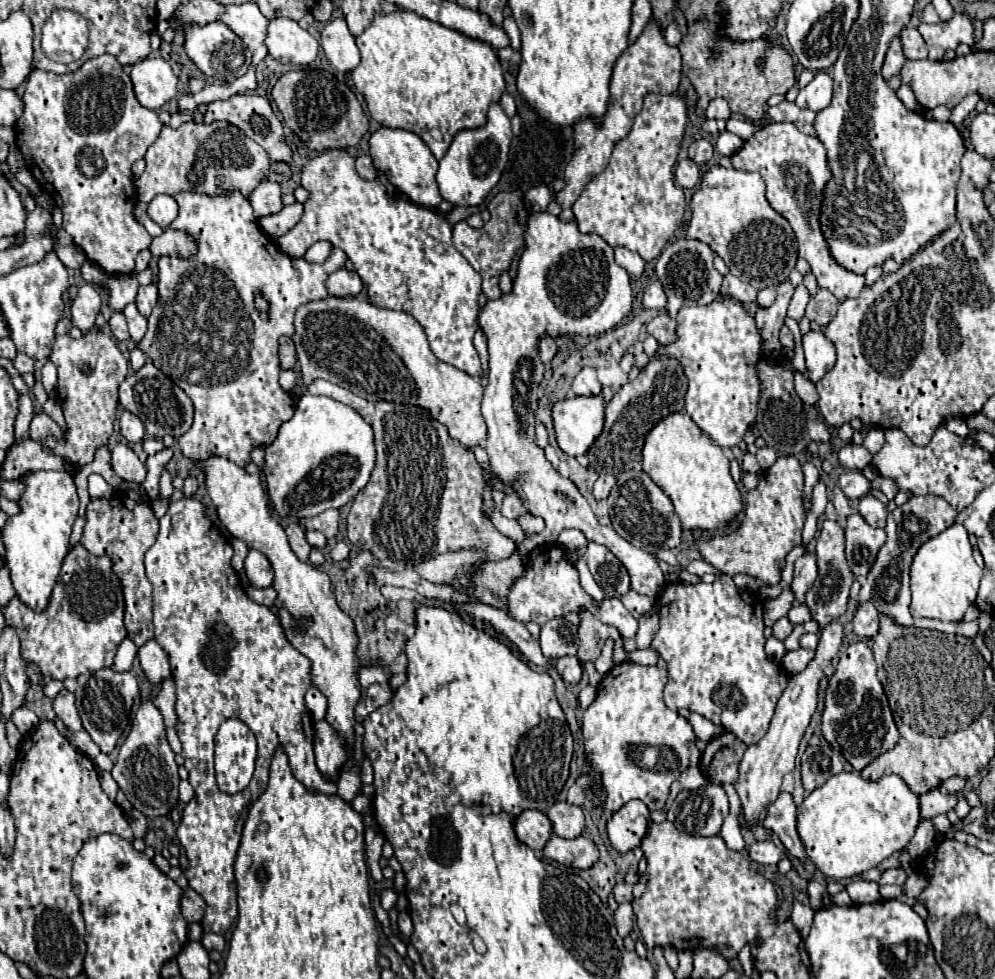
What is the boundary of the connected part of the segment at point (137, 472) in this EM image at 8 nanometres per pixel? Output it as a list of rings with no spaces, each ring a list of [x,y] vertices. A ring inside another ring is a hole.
[[[119,442],[113,450],[111,450],[111,466],[117,472],[117,476],[121,476],[125,482],[135,482],[135,484],[143,484],[145,476],[147,476],[147,468],[145,464],[139,460],[139,456],[129,448],[127,442]]]

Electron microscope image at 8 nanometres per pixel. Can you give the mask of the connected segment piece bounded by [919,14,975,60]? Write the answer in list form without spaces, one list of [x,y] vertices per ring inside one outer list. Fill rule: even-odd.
[[[953,14],[951,20],[939,24],[921,24],[919,32],[923,34],[929,46],[929,60],[941,60],[945,50],[955,50],[959,42],[973,46],[973,24],[965,14]]]

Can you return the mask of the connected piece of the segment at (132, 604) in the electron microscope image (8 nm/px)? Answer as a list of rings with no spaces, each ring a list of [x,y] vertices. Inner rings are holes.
[[[115,492],[111,498],[91,498],[85,514],[85,530],[81,536],[81,546],[93,556],[109,556],[115,576],[121,580],[125,598],[125,628],[127,636],[143,646],[153,638],[151,606],[153,606],[153,586],[145,576],[143,556],[149,546],[157,540],[159,520],[155,518],[151,504],[147,500],[133,500],[125,492]]]

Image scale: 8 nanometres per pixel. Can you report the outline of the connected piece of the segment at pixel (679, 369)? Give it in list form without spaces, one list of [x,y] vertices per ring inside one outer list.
[[[655,354],[647,362],[647,366],[639,372],[639,376],[621,386],[621,390],[607,404],[605,428],[597,438],[597,442],[591,446],[591,450],[587,452],[597,474],[619,474],[639,466],[645,436],[665,416],[683,410],[685,392],[687,392],[687,378],[683,374],[683,366],[679,364],[679,360]]]

